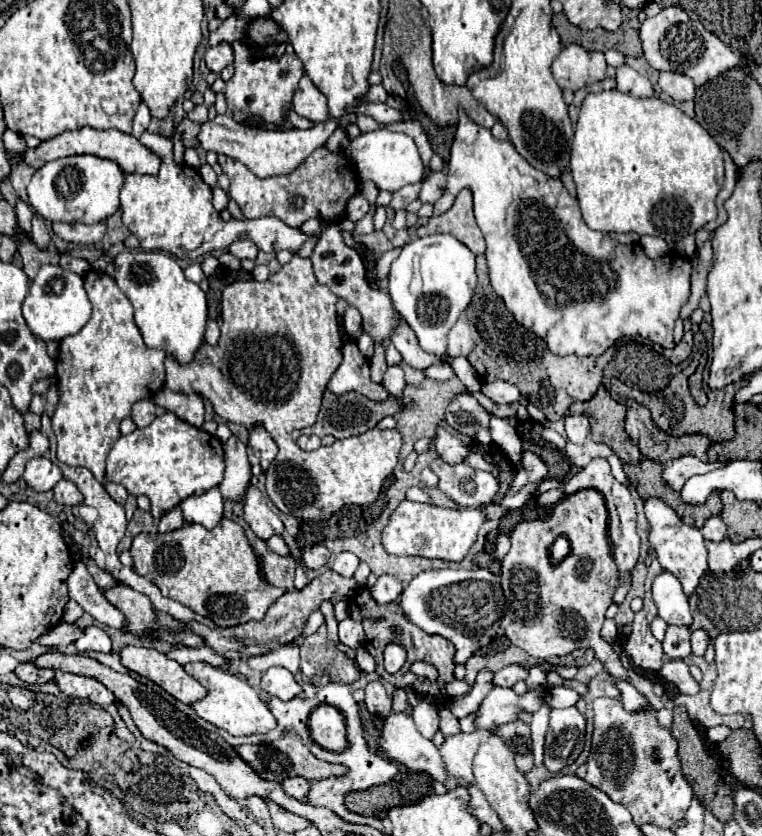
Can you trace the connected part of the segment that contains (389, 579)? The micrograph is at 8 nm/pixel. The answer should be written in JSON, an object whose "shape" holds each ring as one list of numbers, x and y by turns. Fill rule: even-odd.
{"shape":[[380,576,378,582,370,588,372,592,372,598,378,602,378,604,388,604,388,602,394,602,400,598,400,592,404,592,404,584,400,580,396,580,396,576]]}

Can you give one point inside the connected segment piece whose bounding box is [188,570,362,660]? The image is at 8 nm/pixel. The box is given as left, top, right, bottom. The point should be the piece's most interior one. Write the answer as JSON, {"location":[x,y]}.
{"location":[284,621]}

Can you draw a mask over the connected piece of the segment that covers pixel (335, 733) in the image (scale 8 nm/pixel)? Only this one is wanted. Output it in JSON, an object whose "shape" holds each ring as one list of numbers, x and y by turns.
{"shape":[[328,704,314,708,310,714,310,720,308,720,308,726,310,726,310,736,318,746,322,746,326,750,334,750,334,752,344,750,346,722,338,710,334,710]]}

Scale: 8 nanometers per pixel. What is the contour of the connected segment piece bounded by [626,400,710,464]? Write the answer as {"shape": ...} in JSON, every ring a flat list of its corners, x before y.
{"shape":[[626,400,626,432,632,442,640,448,640,452,658,462,670,462,680,456,692,454,700,460,706,460,706,450,710,446,710,438,704,434,684,434,684,436,670,436,660,430,654,420,650,418,650,410,636,400]]}

